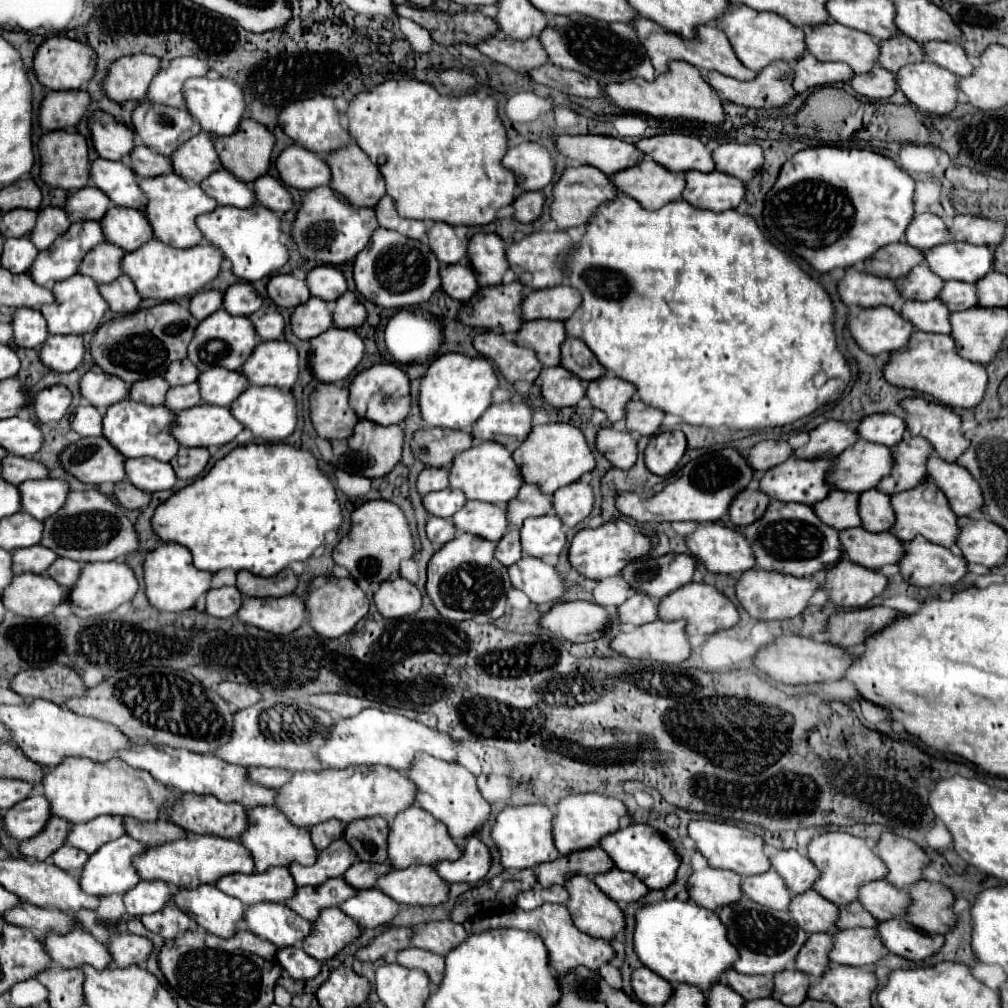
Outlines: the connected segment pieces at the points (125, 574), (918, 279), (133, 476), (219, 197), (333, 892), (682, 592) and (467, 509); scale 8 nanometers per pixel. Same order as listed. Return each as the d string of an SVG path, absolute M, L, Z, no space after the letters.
M108 561L108 563L86 563L78 583L70 591L70 601L82 613L88 615L102 615L118 609L122 603L132 601L138 591L138 581L134 571L124 561Z
M926 263L914 267L910 275L906 275L904 279L898 279L896 283L904 299L916 299L916 301L936 299L944 287L944 279L934 275Z
M150 457L126 459L126 475L134 487L138 487L146 493L172 489L178 481L170 463L162 463L158 459L150 459Z
M218 169L214 171L214 175L210 175L208 179L204 179L200 183L200 187L218 201L218 205L234 205L240 209L246 209L250 205L256 203L256 195L254 189L236 179L230 171L226 169Z
M336 877L328 879L318 887L298 887L296 895L286 901L286 907L290 907L294 913L302 915L308 921L314 921L320 909L340 905L346 897L352 897L354 893L354 887L350 887L342 877Z
M688 583L674 591L672 595L666 595L658 603L658 613L660 619L664 621L676 621L676 619L686 619L688 621L688 635L708 635L716 633L722 629L730 629L740 621L740 613L736 605L720 593L716 587L706 585L706 583Z
M468 501L458 515L452 517L458 531L472 533L482 539L498 541L506 533L508 519L506 519L506 505L482 503L482 501Z

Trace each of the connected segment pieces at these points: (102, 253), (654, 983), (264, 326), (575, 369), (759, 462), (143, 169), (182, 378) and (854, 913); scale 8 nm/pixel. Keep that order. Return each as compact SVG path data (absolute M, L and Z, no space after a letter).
M102 243L86 255L80 273L92 277L96 283L112 283L122 275L122 257L124 251L120 247L114 247L112 243Z
M638 967L632 973L632 989L638 1001L642 1001L644 1005L662 1007L662 1003L666 1003L666 999L670 997L672 985L660 975L654 975L654 971L650 971L648 967Z
M274 303L262 305L258 313L250 315L250 321L258 329L258 337L262 341L276 341L284 337L284 317Z
M568 337L562 343L562 367L572 371L574 375L578 375L586 383L606 375L606 369L592 355L590 347L578 337Z
M760 441L754 445L752 453L748 455L750 465L756 471L768 471L794 455L794 449L786 441Z
M138 145L132 151L130 159L132 159L132 169L140 177L158 177L158 175L164 175L164 173L172 171L170 157L160 155L158 151L154 151L146 145Z
M182 359L182 361L176 361L168 367L166 371L166 381L176 387L176 385L188 385L188 383L194 383L198 379L200 371L198 367L194 367L194 363L190 363L190 359Z
M858 901L848 903L846 907L838 907L838 921L836 929L848 929L848 927L876 927L876 919L862 909Z

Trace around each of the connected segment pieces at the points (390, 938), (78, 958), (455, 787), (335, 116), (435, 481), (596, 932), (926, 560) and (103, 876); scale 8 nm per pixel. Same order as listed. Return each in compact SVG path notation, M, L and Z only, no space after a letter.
M388 927L370 945L360 947L354 953L354 959L358 959L358 961L376 961L384 953L400 951L404 947L410 947L410 927Z
M74 925L74 929L68 935L48 933L42 939L42 945L44 951L50 955L50 959L64 969L82 965L106 969L112 965L112 957L106 951L106 947L80 925Z
M418 753L414 757L414 763L406 771L402 771L402 775L416 783L416 805L428 811L434 819L442 821L456 843L462 843L466 835L472 835L488 821L490 803L480 795L476 787L476 777L466 767Z
M316 95L312 99L302 99L302 101L290 103L288 107L284 107L280 111L278 123L280 123L282 131L290 139L294 139L296 145L318 153L320 157L326 157L332 151L338 151L338 149L346 147L348 141L352 139L348 129L346 129L346 125L344 125L344 121L342 121L340 111L334 105L334 99L332 97L324 97L324 95Z
M426 467L418 477L418 493L426 495L432 491L442 491L450 485L450 471L446 467Z
M572 875L564 887L570 895L566 907L580 931L606 941L622 931L624 913L586 875Z
M916 537L904 545L906 557L898 565L902 577L914 587L956 585L968 573L968 563L962 555L938 547L928 539Z
M128 835L102 845L96 853L92 853L88 857L86 867L82 867L82 871L80 871L80 887L82 887L82 891L92 895L92 897L104 897L104 895L114 895L114 893L122 895L122 893L130 891L134 887L134 883L140 881L140 877L138 877L136 869L132 867L130 859L142 849L144 849L144 845L136 843Z

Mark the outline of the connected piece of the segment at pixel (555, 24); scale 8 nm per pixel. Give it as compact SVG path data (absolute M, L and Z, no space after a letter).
M554 15L538 39L554 65L580 71L602 85L622 83L634 77L654 79L654 67L638 43L634 29L626 23L606 23L586 15Z

